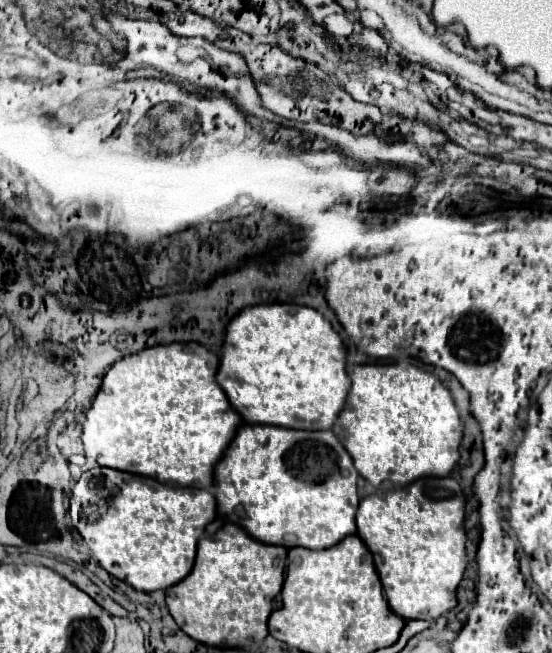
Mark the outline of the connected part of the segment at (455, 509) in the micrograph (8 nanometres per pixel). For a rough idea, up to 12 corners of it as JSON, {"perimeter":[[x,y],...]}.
{"perimeter":[[450,476],[370,494],[356,514],[390,608],[436,620],[466,570]]}

